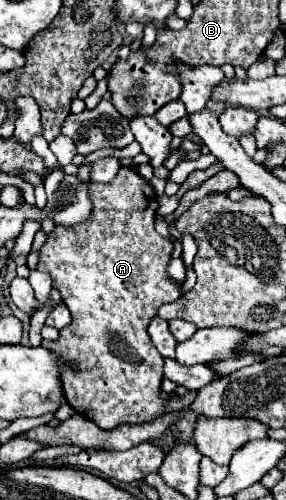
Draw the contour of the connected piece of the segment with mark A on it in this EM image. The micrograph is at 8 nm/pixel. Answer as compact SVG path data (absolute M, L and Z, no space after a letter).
M122 168L112 182L94 182L90 198L94 202L90 220L70 228L56 226L40 248L38 270L52 276L54 288L60 290L62 302L72 312L72 322L60 330L58 340L42 340L42 346L78 364L78 372L66 370L62 376L68 404L100 428L114 428L116 420L154 420L166 410L168 398L162 398L164 358L154 350L146 328L162 304L182 296L182 282L172 280L166 272L174 244L154 230L156 192L136 170Z

